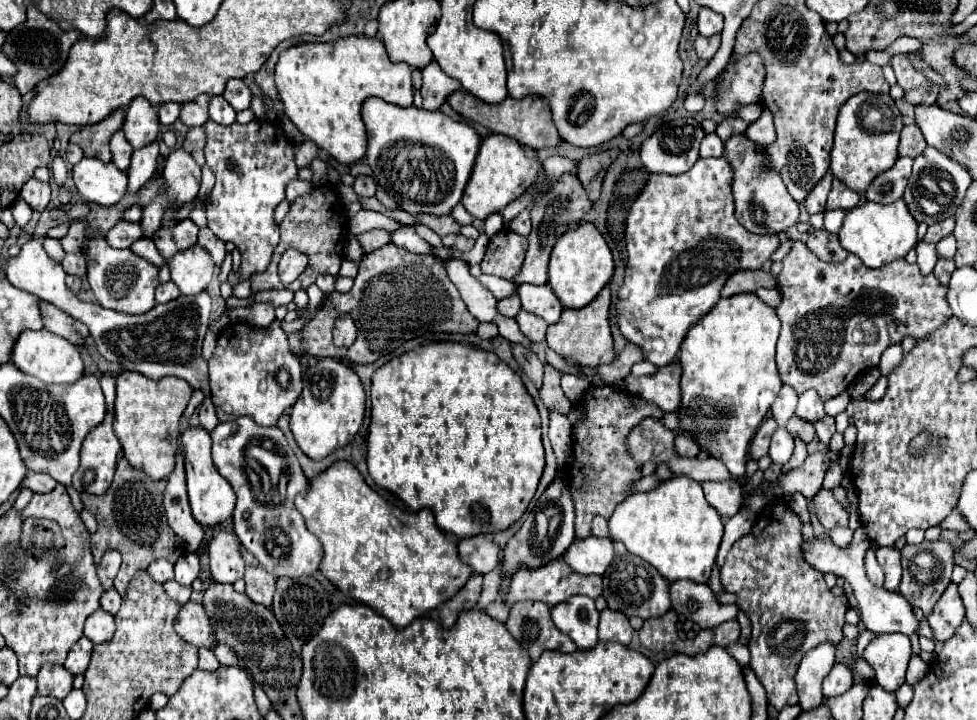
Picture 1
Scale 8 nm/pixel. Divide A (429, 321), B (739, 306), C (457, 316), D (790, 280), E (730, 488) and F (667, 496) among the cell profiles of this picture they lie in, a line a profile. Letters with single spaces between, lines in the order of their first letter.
A C
B
D
E
F

